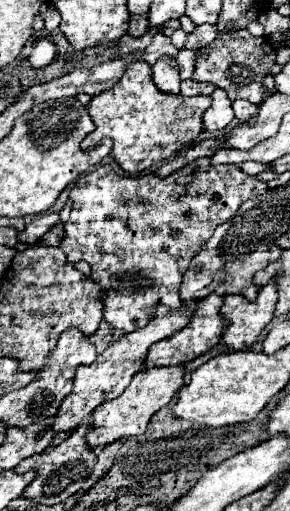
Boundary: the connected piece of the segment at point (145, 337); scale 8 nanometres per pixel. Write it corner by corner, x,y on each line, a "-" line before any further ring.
196,302
192,304
186,304
184,306
184,312
172,312
168,308
156,308
156,318
148,322
148,326
136,330
136,332
130,332
126,334
122,340
118,340
116,344
108,346
104,354
98,356
98,360
90,366
80,366
76,370
76,376
74,376
74,388
72,392
62,400
60,404
60,410
54,418
54,424
52,424
52,432
58,434
58,432
68,432
68,430
74,430
76,426
80,426
84,422
86,416
90,416
94,412
96,406
100,406
102,402
106,400
112,400
116,396
120,396
124,392
124,388
130,384
132,376
136,372
142,370
144,366
144,360
146,360
146,352
148,348
158,342
158,340
164,340
164,338
170,338
174,332
182,330
188,320
192,318
192,312
196,308

